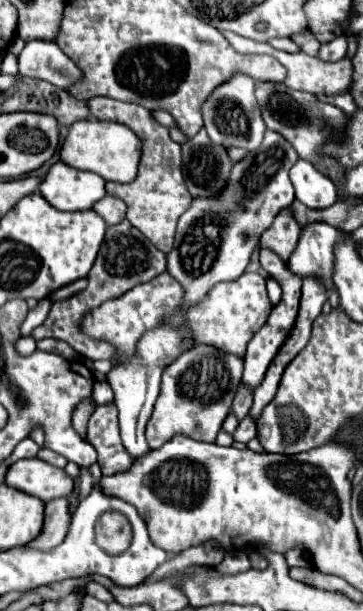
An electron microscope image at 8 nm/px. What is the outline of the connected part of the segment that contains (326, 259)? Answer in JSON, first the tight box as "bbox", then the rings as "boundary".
{"bbox":[289,222,339,290],"boundary":[[[323,222],[307,224],[301,230],[299,244],[289,258],[291,272],[299,276],[317,276],[323,278],[327,290],[333,286],[333,246],[339,240],[335,228]]]}

